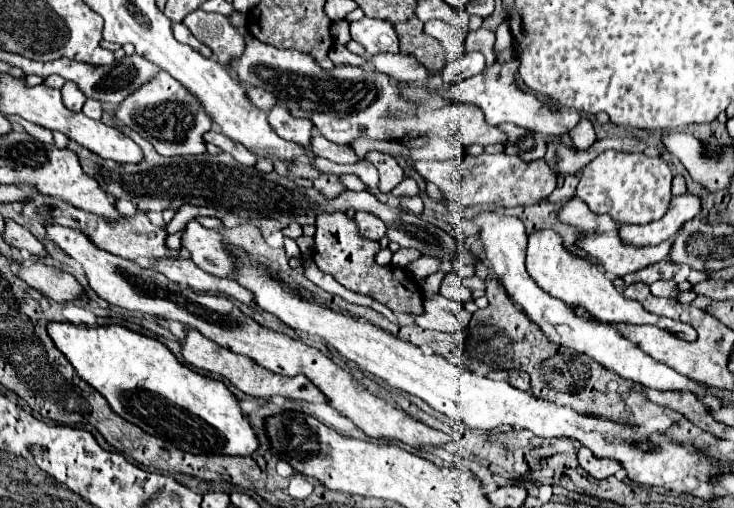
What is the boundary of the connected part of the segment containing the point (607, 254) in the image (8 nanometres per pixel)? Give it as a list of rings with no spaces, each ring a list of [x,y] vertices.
[[[581,235],[577,245],[615,277],[623,277],[649,267],[651,263],[659,263],[659,259],[667,259],[671,249],[671,241],[663,241],[655,247],[631,247],[621,243],[615,235]]]

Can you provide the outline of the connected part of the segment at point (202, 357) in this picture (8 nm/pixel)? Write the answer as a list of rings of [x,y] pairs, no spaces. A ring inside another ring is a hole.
[[[185,329],[185,339],[181,343],[181,355],[185,359],[185,363],[209,371],[209,373],[219,373],[223,375],[227,381],[231,381],[231,385],[235,385],[237,389],[241,389],[247,395],[253,397],[269,397],[269,395],[281,395],[281,397],[289,397],[289,399],[299,399],[299,401],[311,401],[311,403],[325,403],[323,393],[317,391],[315,385],[311,385],[311,381],[305,375],[297,375],[297,377],[281,377],[275,375],[263,367],[259,367],[255,361],[251,361],[245,355],[237,355],[231,353],[229,349],[219,347],[217,343],[209,341],[207,337],[203,337],[199,331],[191,331]]]

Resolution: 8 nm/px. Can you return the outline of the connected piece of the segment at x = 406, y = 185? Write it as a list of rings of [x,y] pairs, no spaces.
[[[405,177],[405,179],[391,191],[393,197],[401,197],[401,195],[417,195],[417,193],[419,193],[419,187],[417,187],[415,179],[411,179],[411,177]]]

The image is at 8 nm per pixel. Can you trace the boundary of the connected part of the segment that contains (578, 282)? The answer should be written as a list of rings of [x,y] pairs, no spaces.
[[[541,229],[529,235],[529,243],[527,243],[527,273],[533,277],[533,281],[547,291],[549,295],[561,299],[567,305],[581,305],[585,307],[593,317],[607,321],[607,323],[633,323],[633,325],[643,325],[643,323],[651,323],[657,325],[659,329],[665,329],[685,341],[693,341],[697,337],[695,329],[687,323],[675,321],[675,319],[667,319],[667,317],[659,317],[653,315],[649,311],[643,309],[641,303],[637,301],[627,301],[611,283],[611,279],[605,277],[605,273],[599,271],[599,267],[589,259],[589,257],[579,257],[573,255],[565,249],[561,235],[557,235],[551,229]]]

